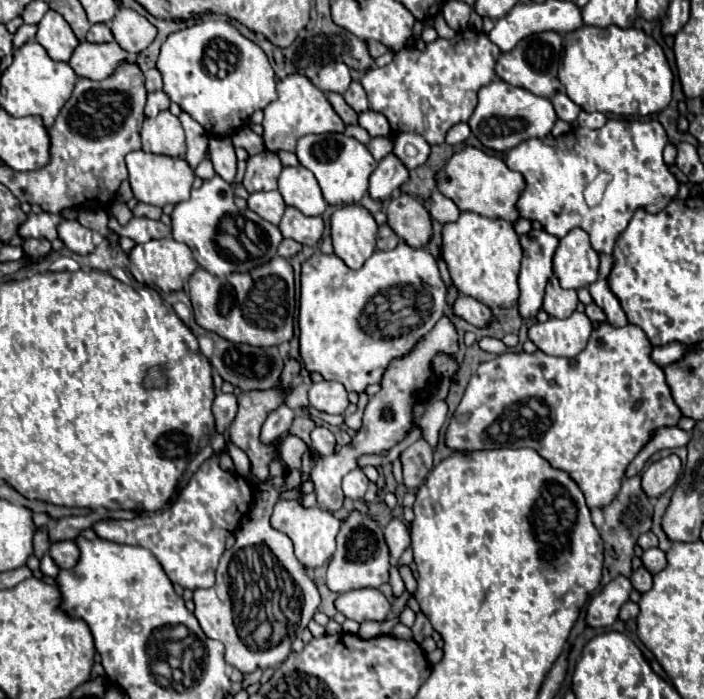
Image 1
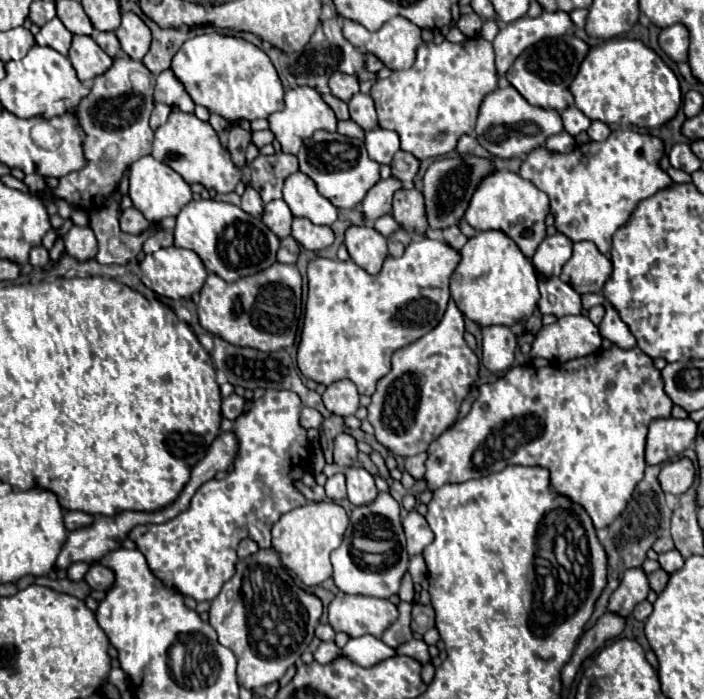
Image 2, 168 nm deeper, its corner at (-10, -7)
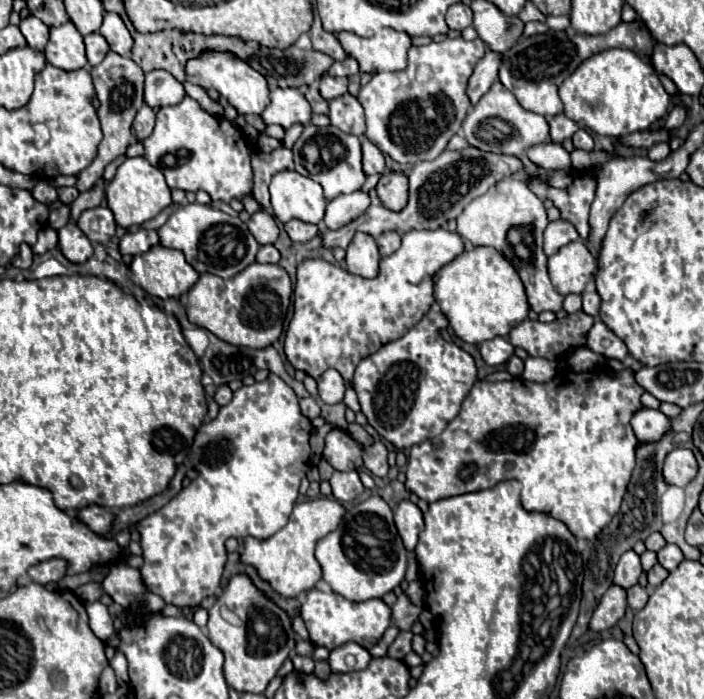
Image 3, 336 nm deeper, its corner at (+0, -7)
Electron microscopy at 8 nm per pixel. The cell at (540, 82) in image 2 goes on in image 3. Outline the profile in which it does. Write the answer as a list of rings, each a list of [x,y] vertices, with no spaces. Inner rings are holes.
[[[632,22],[632,24],[620,24],[614,30],[610,30],[604,36],[582,36],[574,30],[552,30],[546,34],[538,34],[538,36],[530,36],[520,40],[516,46],[512,46],[500,64],[500,82],[514,92],[514,96],[518,98],[520,106],[524,110],[542,114],[542,116],[554,116],[562,112],[562,102],[558,96],[558,88],[560,84],[578,68],[578,64],[606,48],[628,48],[634,50],[640,56],[650,56],[652,54],[652,46],[654,40],[646,30],[640,30],[640,22]]]

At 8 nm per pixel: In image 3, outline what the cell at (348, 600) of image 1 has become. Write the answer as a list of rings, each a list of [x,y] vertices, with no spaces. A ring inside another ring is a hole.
[[[312,588],[302,604],[302,620],[310,632],[310,640],[314,646],[326,646],[328,650],[344,644],[358,642],[364,648],[372,648],[390,626],[390,606],[386,606],[380,598],[366,602],[350,602],[336,592],[322,592]]]

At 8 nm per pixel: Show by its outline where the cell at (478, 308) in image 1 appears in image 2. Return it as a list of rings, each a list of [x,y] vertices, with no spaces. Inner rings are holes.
[[[486,326],[482,328],[484,334],[484,352],[482,362],[490,372],[504,372],[514,362],[516,354],[516,336],[508,326]]]

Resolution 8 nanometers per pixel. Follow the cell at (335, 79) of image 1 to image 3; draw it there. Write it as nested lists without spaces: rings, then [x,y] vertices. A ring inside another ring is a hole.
[[[326,74],[320,82],[320,94],[324,100],[334,100],[346,92],[348,92],[348,80],[346,78],[334,78],[334,76]]]

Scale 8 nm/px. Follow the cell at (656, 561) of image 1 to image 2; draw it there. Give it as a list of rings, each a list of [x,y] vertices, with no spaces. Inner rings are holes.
[[[670,550],[670,552],[660,554],[658,562],[660,562],[660,566],[664,570],[668,570],[668,574],[672,574],[672,572],[676,572],[676,570],[680,570],[684,566],[684,558],[682,558],[682,554],[678,550]]]

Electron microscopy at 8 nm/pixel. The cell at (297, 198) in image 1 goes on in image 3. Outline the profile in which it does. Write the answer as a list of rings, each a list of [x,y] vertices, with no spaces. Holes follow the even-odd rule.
[[[282,170],[274,174],[270,182],[270,198],[274,218],[280,222],[298,218],[310,224],[318,224],[326,212],[322,186],[294,170]]]

